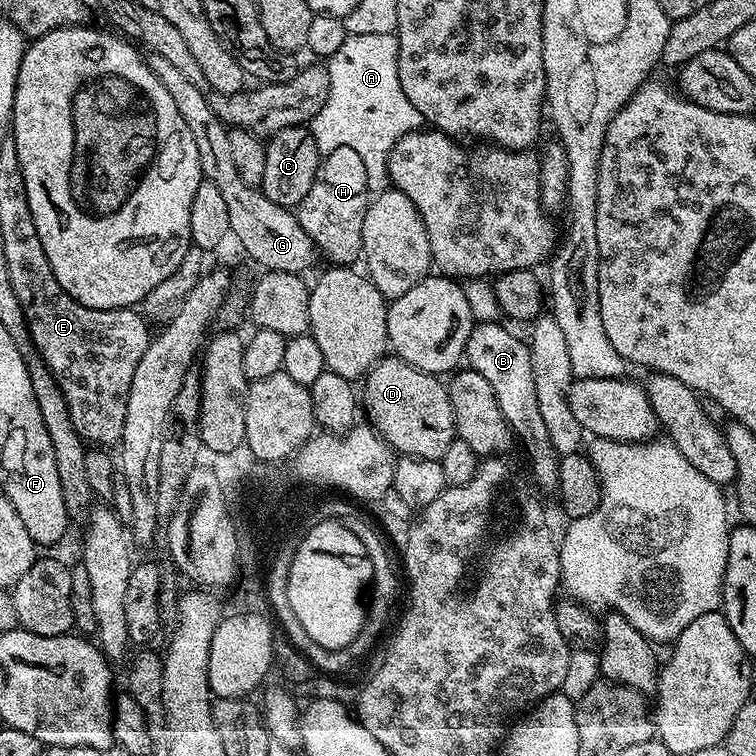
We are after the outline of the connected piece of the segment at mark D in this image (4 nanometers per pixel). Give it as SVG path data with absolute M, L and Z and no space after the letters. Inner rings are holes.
M389 358L381 359L380 363L370 369L368 375L363 377L362 385L364 384L364 392L362 388L362 412L364 412L368 417L366 417L367 423L371 427L375 428L377 434L379 434L388 443L388 447L392 449L393 453L399 454L400 456L420 456L423 460L440 460L442 454L446 454L446 446L450 446L450 442L457 439L456 434L456 423L454 422L454 410L452 409L452 403L450 402L450 394L448 393L447 383L439 375L423 372L418 370L414 366L410 366L399 358Z

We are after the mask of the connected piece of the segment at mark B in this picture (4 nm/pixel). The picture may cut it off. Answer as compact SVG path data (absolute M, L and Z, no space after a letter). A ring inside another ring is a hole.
M477 323L468 339L466 364L478 374L482 374L486 382L490 382L490 390L494 390L498 398L498 410L502 410L502 418L506 418L518 444L524 447L524 452L528 455L528 468L532 471L531 483L537 489L540 487L541 493L559 493L561 457L550 443L550 434L542 423L542 414L538 414L536 377L532 374L527 343L523 339L519 340L510 329L503 328L500 324Z

